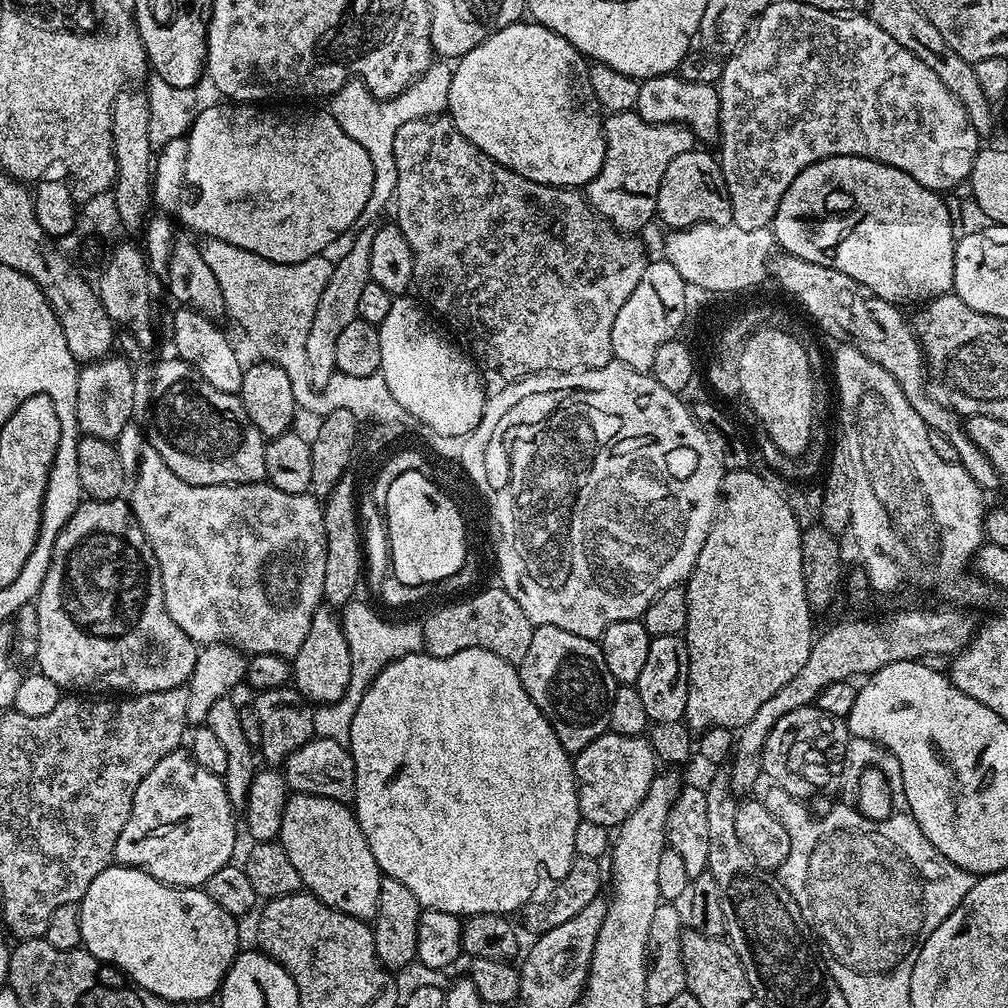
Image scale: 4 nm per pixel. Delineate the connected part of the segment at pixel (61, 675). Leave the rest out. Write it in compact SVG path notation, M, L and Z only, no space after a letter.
M117 498L114 500L90 500L85 499L70 514L66 526L58 534L54 542L54 550L50 554L50 566L46 574L40 578L40 593L36 595L36 609L38 610L38 638L36 639L36 651L34 659L38 663L38 671L50 678L62 690L84 690L80 688L113 688L116 694L139 694L141 692L157 692L158 690L170 690L187 685L192 677L194 662L196 661L197 645L192 639L170 618L166 610L166 602L162 594L162 574L158 566L158 558L154 558L154 550L142 534L142 526L134 518L132 508L128 505L127 499Z

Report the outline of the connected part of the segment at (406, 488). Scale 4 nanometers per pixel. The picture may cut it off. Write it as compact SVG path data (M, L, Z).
M404 473L394 479L387 493L386 506L382 513L388 530L388 555L391 575L408 588L423 589L423 584L436 586L440 580L454 575L465 567L468 556L468 532L464 529L464 516L460 508L447 496L449 494L439 485L428 485L431 475Z

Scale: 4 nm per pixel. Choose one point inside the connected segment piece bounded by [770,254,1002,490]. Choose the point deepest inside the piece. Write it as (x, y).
(838, 305)

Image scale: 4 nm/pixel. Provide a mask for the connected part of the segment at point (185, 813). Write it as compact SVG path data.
M177 750L166 754L166 758L162 758L162 762L158 762L158 766L142 778L142 786L138 786L134 794L130 818L126 818L122 834L118 834L114 860L125 868L142 868L158 882L175 888L199 888L218 870L222 870L222 866L233 863L236 824L238 828L238 816L228 800L223 779L198 766L187 751Z

